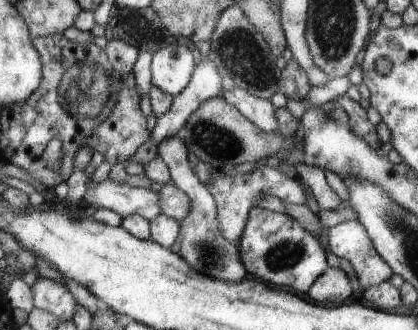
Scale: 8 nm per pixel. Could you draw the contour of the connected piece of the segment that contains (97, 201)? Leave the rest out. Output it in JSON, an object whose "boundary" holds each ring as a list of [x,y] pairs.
{"boundary":[[[108,177],[93,188],[89,186],[84,194],[85,200],[89,202],[88,210],[90,207],[95,209],[107,208],[107,210],[113,210],[113,212],[120,214],[123,219],[130,215],[141,215],[145,220],[151,222],[162,214],[162,207],[159,206],[159,192],[152,188],[132,187],[129,184],[123,184],[123,182],[113,182]]]}

